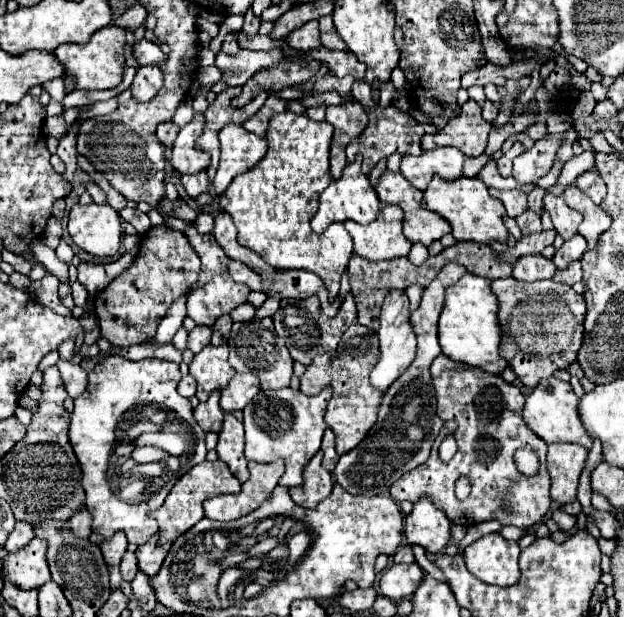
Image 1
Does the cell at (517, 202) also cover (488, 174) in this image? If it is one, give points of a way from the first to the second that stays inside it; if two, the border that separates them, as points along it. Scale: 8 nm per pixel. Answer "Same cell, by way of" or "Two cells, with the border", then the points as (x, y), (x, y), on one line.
Two cells, with the border (488, 188), (496, 188), (497, 190), (502, 191), (523, 190), (528, 195)

